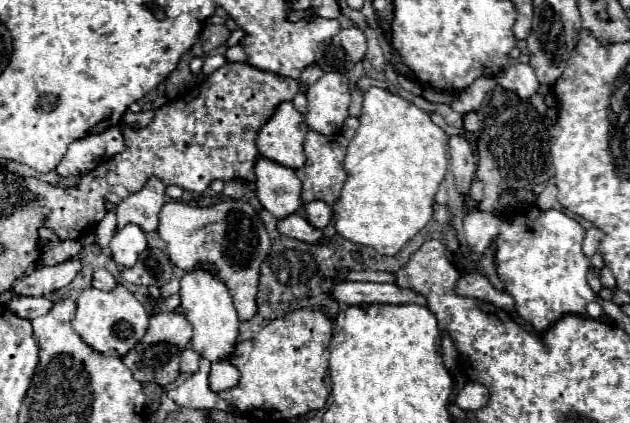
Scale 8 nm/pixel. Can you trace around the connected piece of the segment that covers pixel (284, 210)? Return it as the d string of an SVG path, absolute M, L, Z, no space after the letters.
M259 158L255 164L257 174L257 198L265 210L277 220L295 214L303 208L301 202L301 180L295 170L285 168L267 158Z

